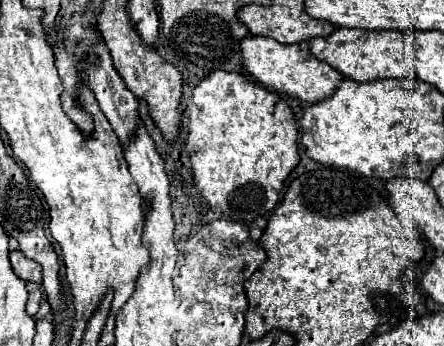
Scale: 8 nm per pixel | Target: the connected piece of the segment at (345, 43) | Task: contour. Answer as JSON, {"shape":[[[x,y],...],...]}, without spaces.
{"shape":[[[340,28],[328,38],[314,38],[308,42],[312,56],[328,62],[332,68],[342,72],[346,78],[356,82],[372,82],[384,78],[414,78],[416,70],[412,64],[412,36],[396,30],[360,30]]]}

